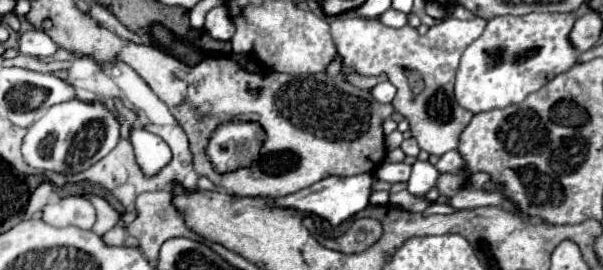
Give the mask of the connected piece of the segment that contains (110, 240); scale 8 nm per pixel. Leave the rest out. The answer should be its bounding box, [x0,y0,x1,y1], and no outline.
[103,226,125,246]

